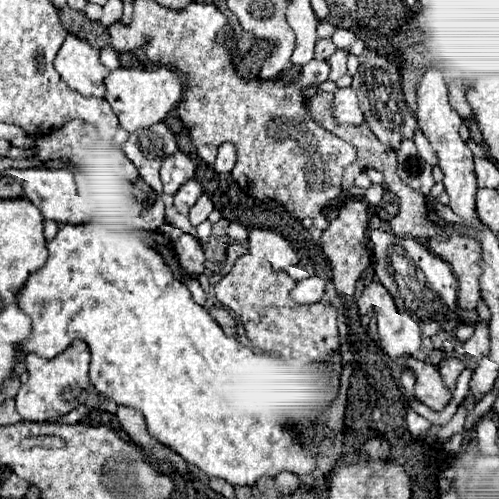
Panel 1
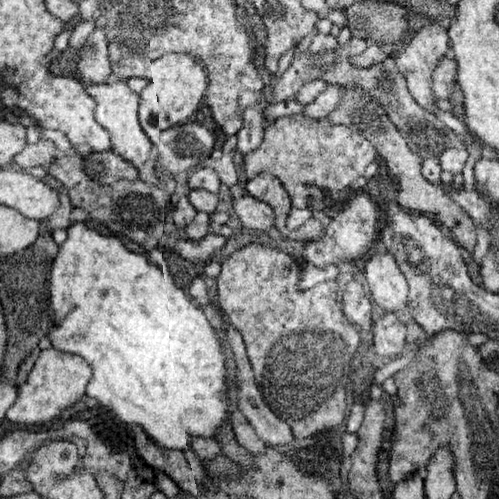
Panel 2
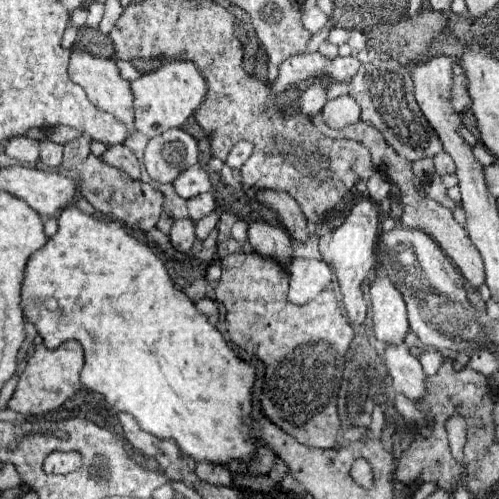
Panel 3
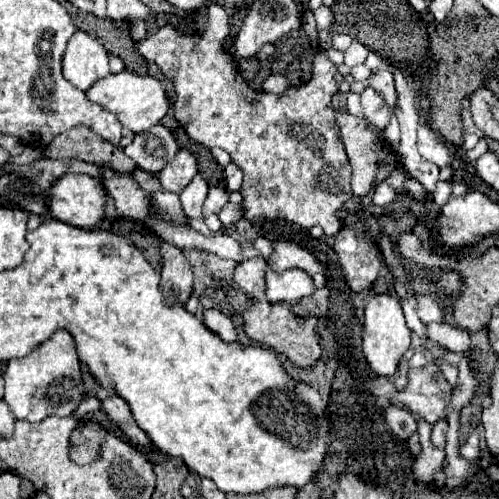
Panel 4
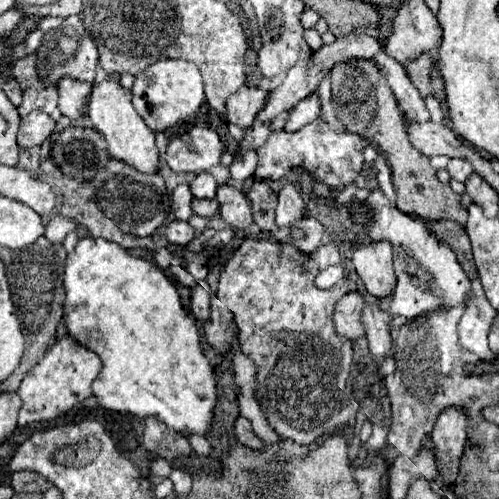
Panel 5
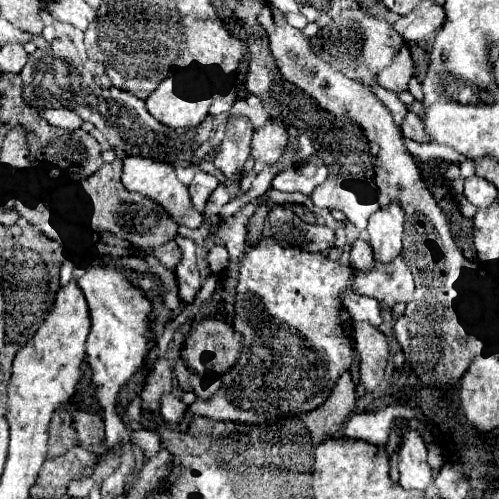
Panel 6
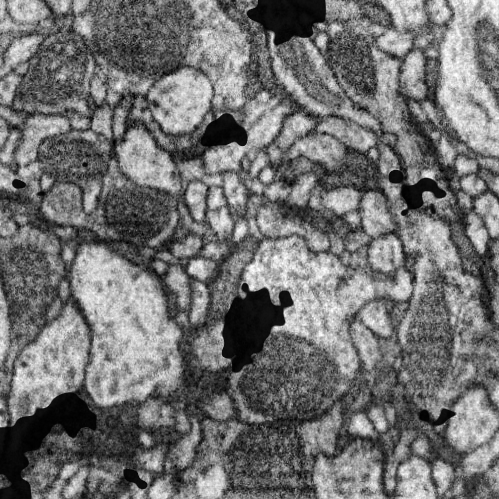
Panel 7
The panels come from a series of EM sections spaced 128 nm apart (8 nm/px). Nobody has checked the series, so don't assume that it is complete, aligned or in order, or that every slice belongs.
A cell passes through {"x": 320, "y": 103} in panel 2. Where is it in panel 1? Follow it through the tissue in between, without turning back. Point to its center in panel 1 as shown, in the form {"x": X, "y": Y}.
{"x": 347, "y": 111}

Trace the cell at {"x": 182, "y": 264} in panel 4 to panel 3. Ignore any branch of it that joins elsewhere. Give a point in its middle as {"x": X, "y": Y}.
{"x": 182, "y": 233}

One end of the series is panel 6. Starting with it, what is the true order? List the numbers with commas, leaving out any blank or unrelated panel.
6, 7, 5, 2, 3, 1, 4

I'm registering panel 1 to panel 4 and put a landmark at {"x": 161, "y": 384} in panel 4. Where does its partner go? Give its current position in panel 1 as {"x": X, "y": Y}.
{"x": 171, "y": 388}

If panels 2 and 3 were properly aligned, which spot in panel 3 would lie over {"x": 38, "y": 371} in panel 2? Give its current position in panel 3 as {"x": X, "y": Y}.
{"x": 37, "y": 362}

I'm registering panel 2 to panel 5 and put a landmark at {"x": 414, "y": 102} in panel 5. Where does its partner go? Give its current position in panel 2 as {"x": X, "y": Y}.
{"x": 421, "y": 100}

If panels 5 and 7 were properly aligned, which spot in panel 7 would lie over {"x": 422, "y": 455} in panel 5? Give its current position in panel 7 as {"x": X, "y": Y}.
{"x": 430, "y": 462}

